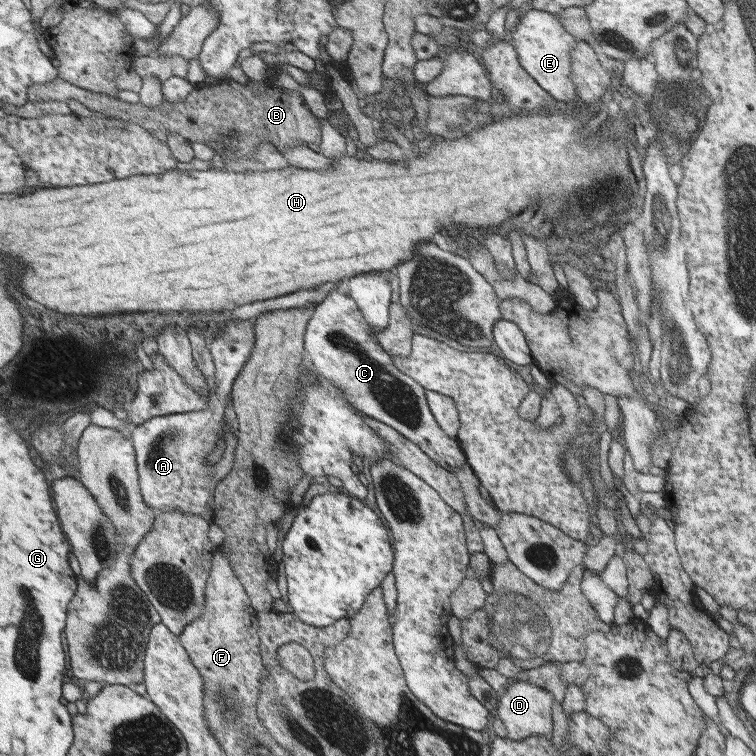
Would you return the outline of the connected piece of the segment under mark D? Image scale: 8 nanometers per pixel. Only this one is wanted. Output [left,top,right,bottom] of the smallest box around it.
[496,680,554,740]

